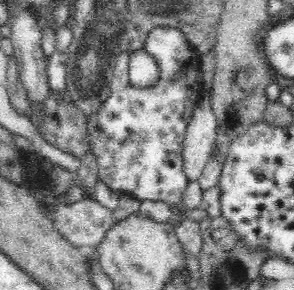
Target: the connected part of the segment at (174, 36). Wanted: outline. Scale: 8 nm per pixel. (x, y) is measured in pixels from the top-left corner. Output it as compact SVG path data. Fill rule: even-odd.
M153 27L145 39L145 50L151 54L160 69L160 79L154 86L144 88L134 86L129 81L131 52L122 51L114 65L114 80L110 83L111 94L101 106L97 115L87 120L88 139L99 164L99 180L106 183L112 193L120 196L129 194L138 200L161 200L172 208L182 204L182 196L188 184L188 177L183 169L183 142L185 130L202 89L198 81L200 55L188 42L185 34L176 27Z

